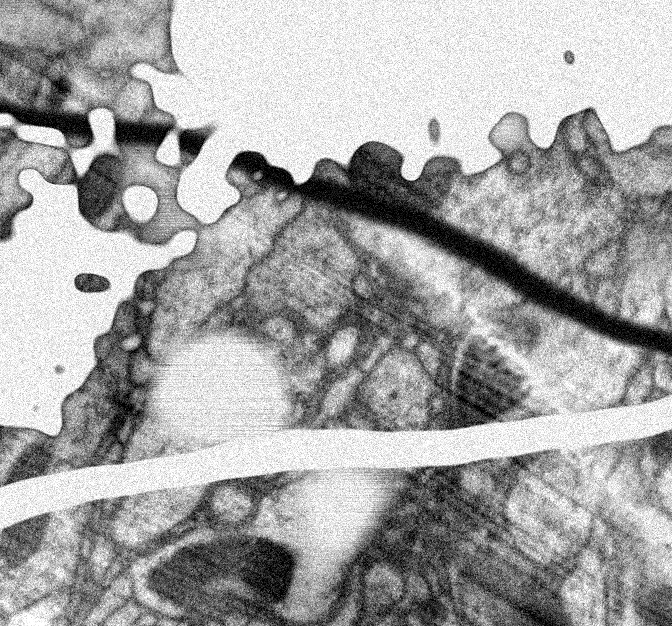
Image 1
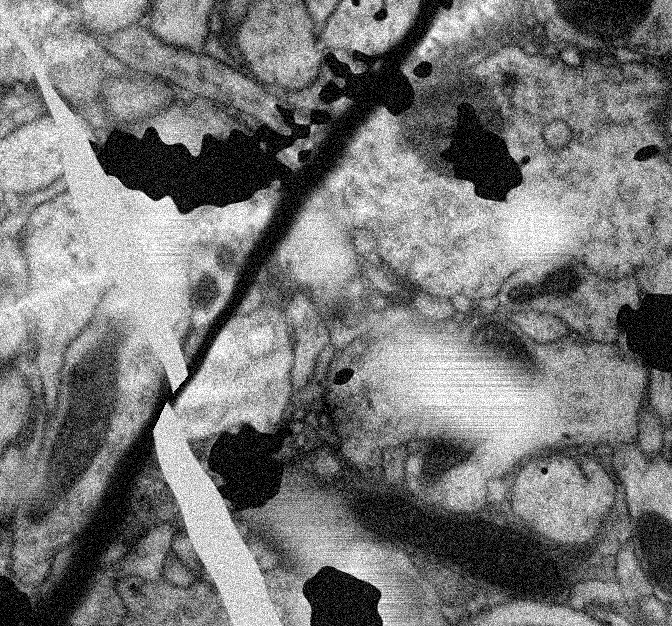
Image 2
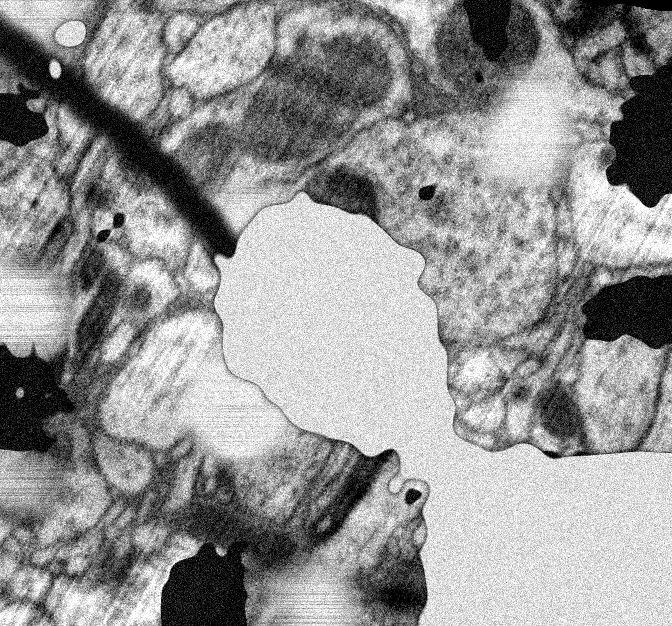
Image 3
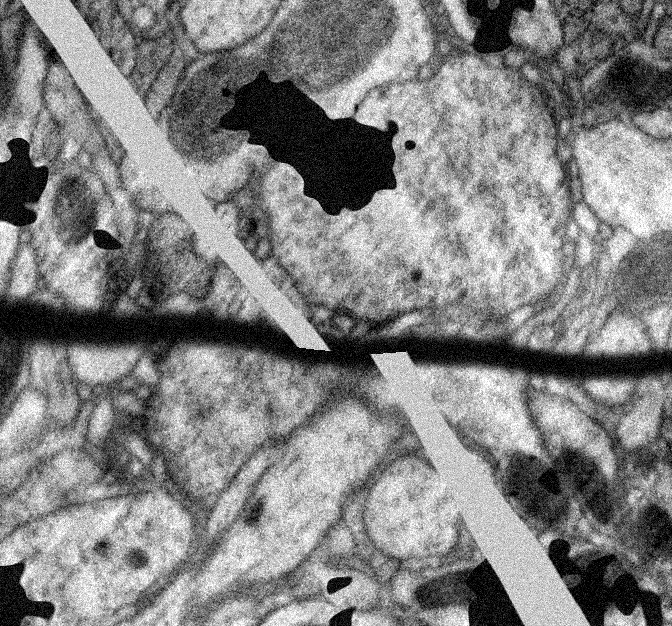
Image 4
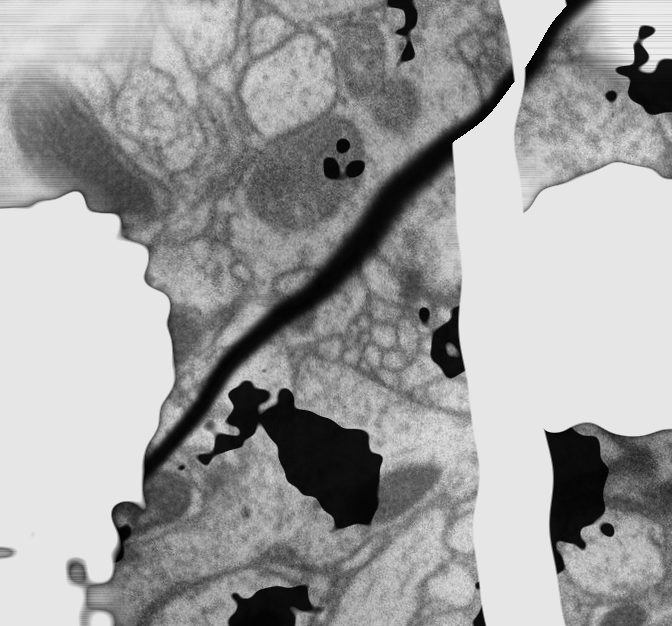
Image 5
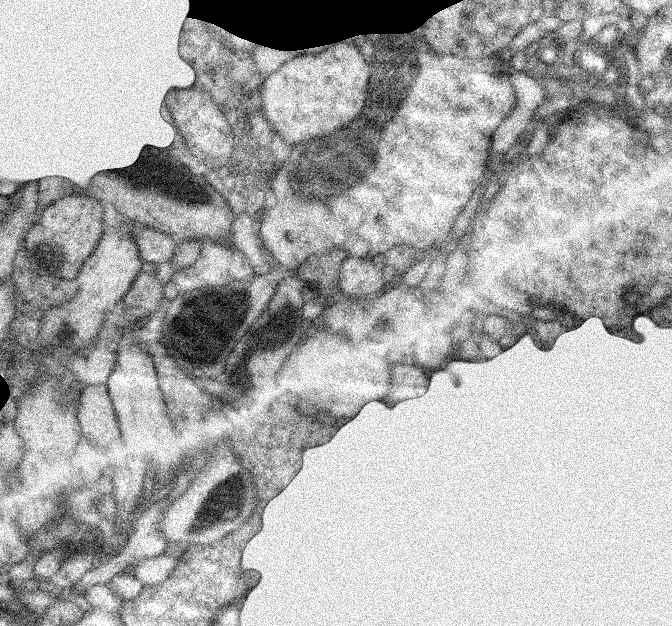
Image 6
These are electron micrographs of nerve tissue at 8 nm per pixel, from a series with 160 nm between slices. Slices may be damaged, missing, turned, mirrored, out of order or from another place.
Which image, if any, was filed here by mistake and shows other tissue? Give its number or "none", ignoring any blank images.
none

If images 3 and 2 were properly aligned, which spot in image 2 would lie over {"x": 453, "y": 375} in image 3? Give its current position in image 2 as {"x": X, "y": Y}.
{"x": 579, "y": 311}

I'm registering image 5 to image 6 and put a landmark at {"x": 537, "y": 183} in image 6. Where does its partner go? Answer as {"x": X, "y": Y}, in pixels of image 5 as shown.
{"x": 520, "y": 134}

